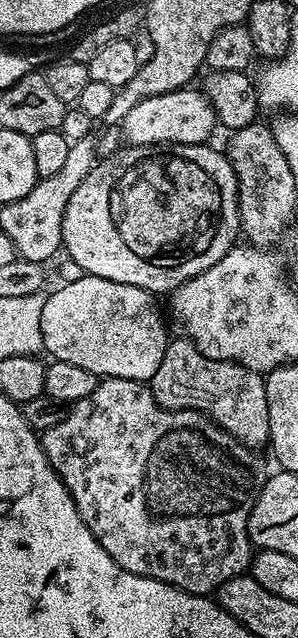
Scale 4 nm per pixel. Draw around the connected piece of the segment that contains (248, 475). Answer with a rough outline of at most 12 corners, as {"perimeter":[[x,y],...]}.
{"perimeter":[[101,378],[42,433],[98,545],[211,596],[270,471]]}

